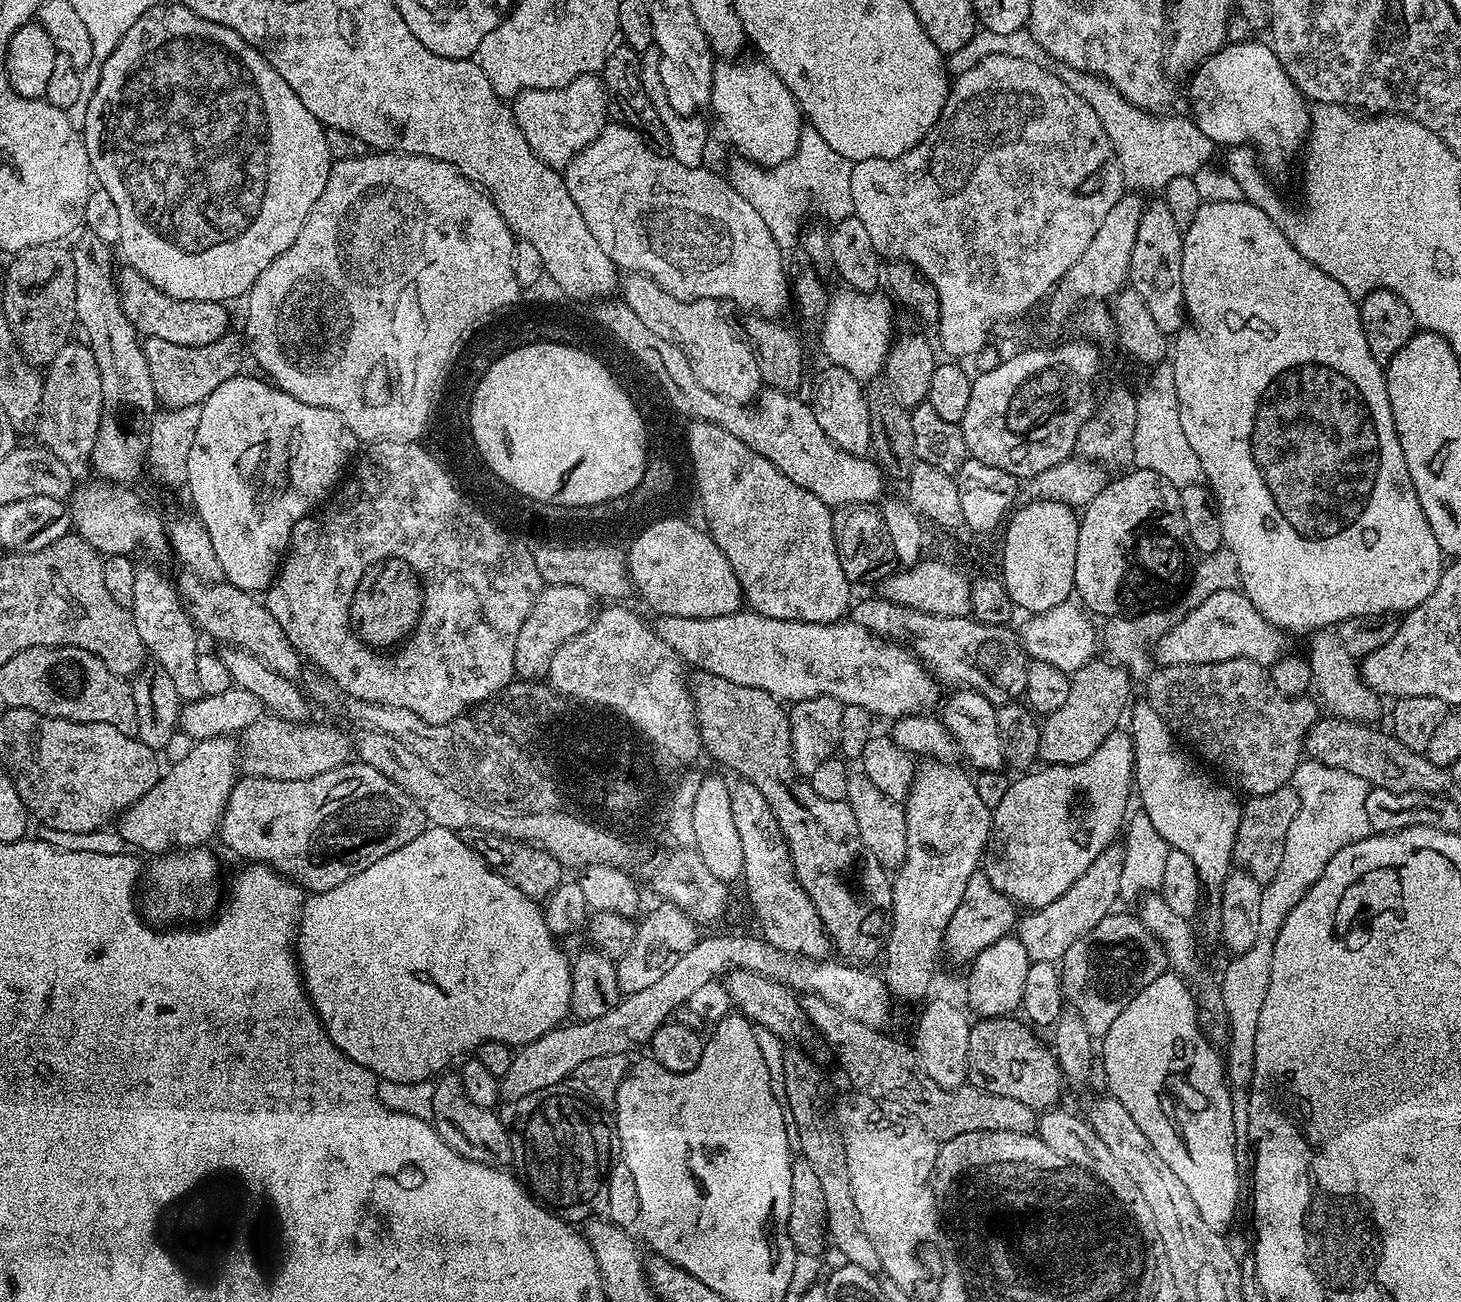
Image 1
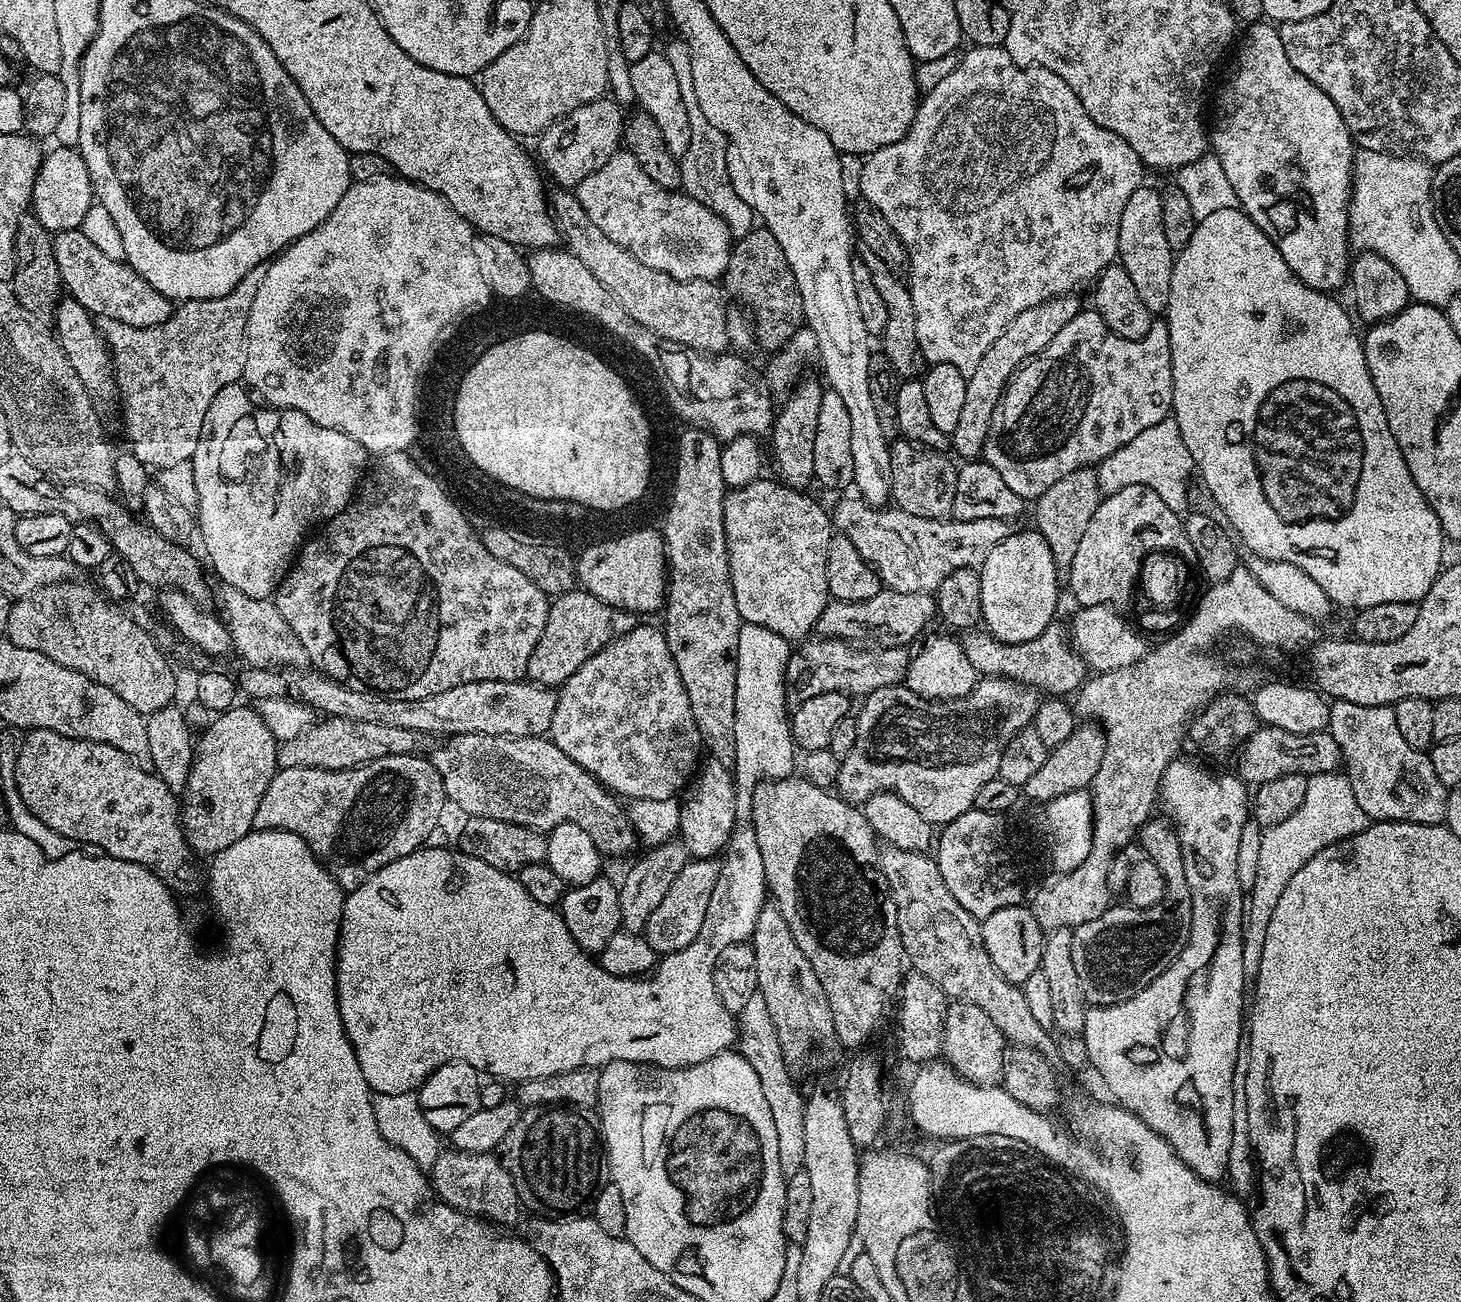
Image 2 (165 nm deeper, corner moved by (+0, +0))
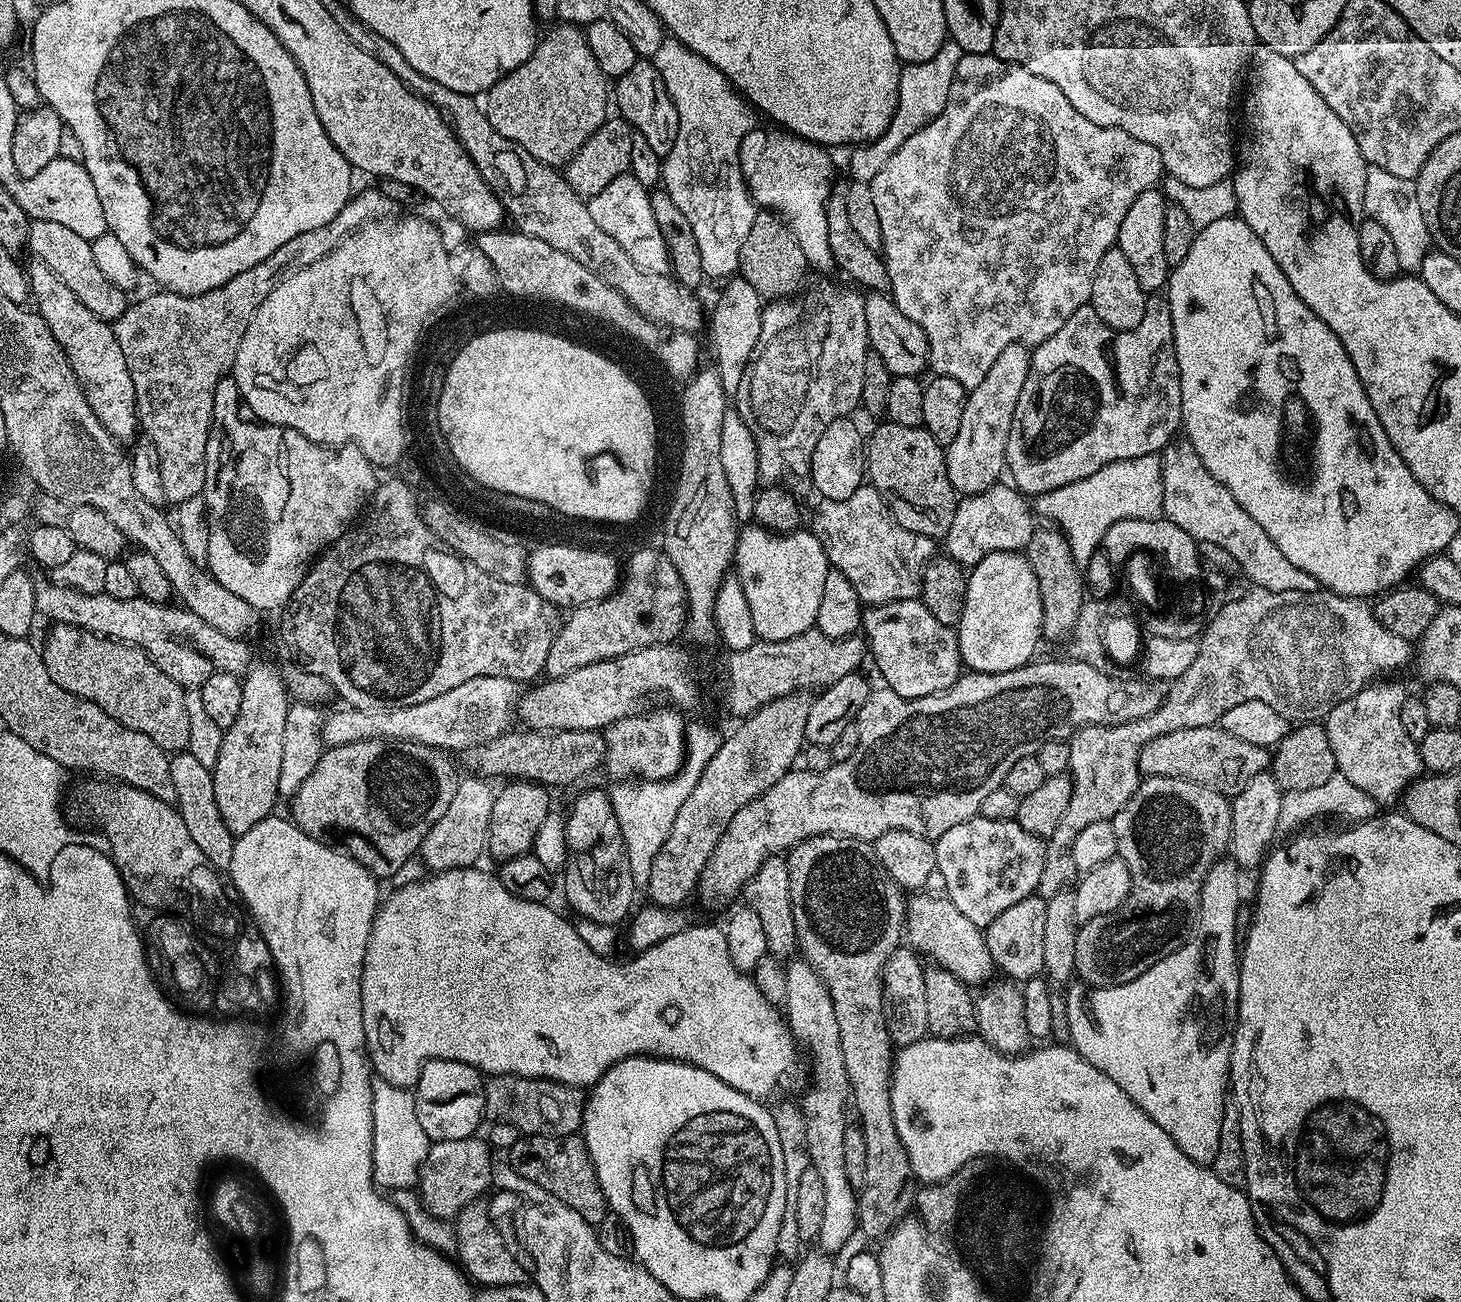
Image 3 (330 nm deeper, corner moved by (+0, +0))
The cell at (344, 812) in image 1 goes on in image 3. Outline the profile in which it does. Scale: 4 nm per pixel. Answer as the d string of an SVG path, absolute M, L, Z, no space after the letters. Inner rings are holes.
M362 740L350 742L346 746L325 747L318 766L314 766L310 778L306 778L306 782L302 782L302 786L298 786L298 790L290 798L290 804L292 804L290 819L310 838L331 842L333 845L339 846L373 876L377 878L392 876L411 856L415 857L419 853L420 843L424 840L429 828L434 826L434 822L438 822L438 818L442 818L442 814L446 814L446 806L450 806L450 801L454 799L454 790L458 790L462 776L461 773L456 773L451 758L453 759L447 751L431 748L425 744L415 744L409 740Z

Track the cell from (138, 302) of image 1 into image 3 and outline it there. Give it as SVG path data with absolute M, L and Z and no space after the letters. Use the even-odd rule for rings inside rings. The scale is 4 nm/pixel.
M32 220L29 226L28 252L35 259L46 262L46 266L50 266L50 270L54 270L54 274L58 274L58 278L66 282L66 287L79 298L82 306L94 310L98 318L109 322L119 320L122 313L128 308L129 293L114 286L114 282L110 282L110 278L106 278L106 274L98 270L98 262L94 262L92 241L81 238L79 234L74 234L74 230L69 230L59 222Z

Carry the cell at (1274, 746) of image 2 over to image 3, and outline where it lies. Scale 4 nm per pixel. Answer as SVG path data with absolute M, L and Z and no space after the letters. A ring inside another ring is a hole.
M1198 726L1162 734L1140 749L1141 777L1169 776L1198 782L1218 794L1236 796L1257 774L1269 771L1270 752L1254 742L1242 742L1219 726Z

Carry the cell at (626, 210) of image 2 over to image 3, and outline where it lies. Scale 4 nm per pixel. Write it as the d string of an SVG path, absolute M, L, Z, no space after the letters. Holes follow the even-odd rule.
M625 174L614 178L610 186L606 186L598 194L587 201L590 218L642 266L642 270L650 270L654 274L669 274L672 259L666 250L666 238L662 238L662 230L658 230L658 221L654 218L654 206L650 206L650 192L638 178Z

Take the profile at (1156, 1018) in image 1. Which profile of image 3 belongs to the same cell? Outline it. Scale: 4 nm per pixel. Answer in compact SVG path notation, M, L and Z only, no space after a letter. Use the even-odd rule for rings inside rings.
M1230 858L1217 860L1202 882L1200 909L1196 915L1196 926L1192 929L1192 933L1190 933L1181 948L1174 950L1170 954L1166 954L1166 958L1154 962L1154 966L1150 966L1150 970L1146 970L1146 974L1138 974L1138 978L1134 978L1122 986L1093 988L1083 982L1073 983L1067 989L1069 992L1068 997L1064 1000L1064 1012L1062 1008L1063 1019L1064 1016L1068 1019L1068 1036L1072 1039L1069 1041L1071 1047L1076 1049L1077 1054L1082 1058L1086 1058L1086 1062L1090 1062L1090 1066L1102 1070L1102 1074L1106 1074L1106 1078L1110 1078L1110 1082L1118 1082L1118 1086L1122 1086L1122 1090L1126 1090L1126 1094L1130 1094L1130 1098L1134 1103L1143 1112L1150 1114L1150 1118L1154 1118L1154 1122L1158 1122L1158 1126L1162 1126L1162 1130L1166 1130L1166 1134L1170 1134L1170 1138L1174 1138L1177 1146L1190 1159L1205 1166L1211 1166L1214 1162L1214 1154L1218 1154L1218 1138L1222 1138L1224 1101L1230 1092L1232 1033L1236 1023L1236 1007L1238 1006L1238 998L1240 997L1238 932L1236 936L1236 919L1240 916L1240 876L1242 876L1241 869L1237 868L1236 863Z

